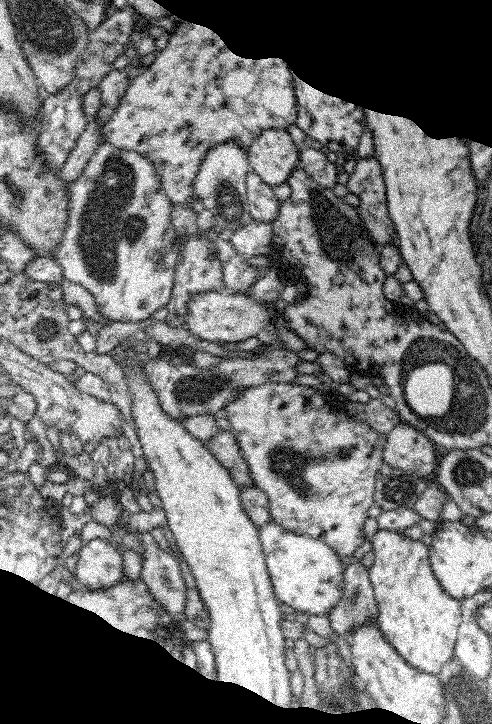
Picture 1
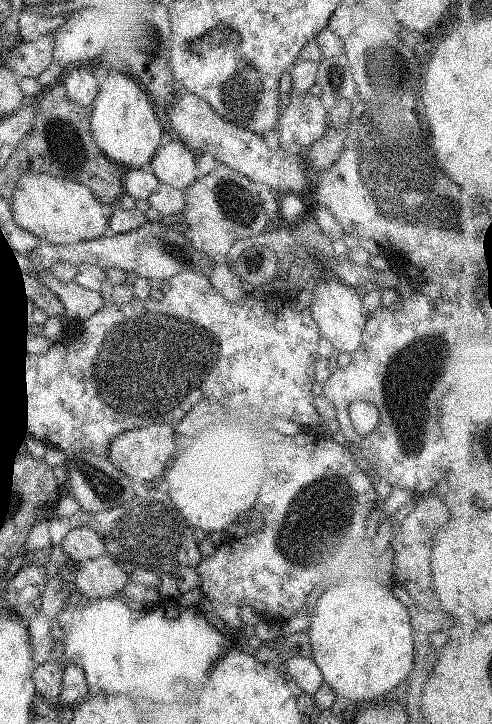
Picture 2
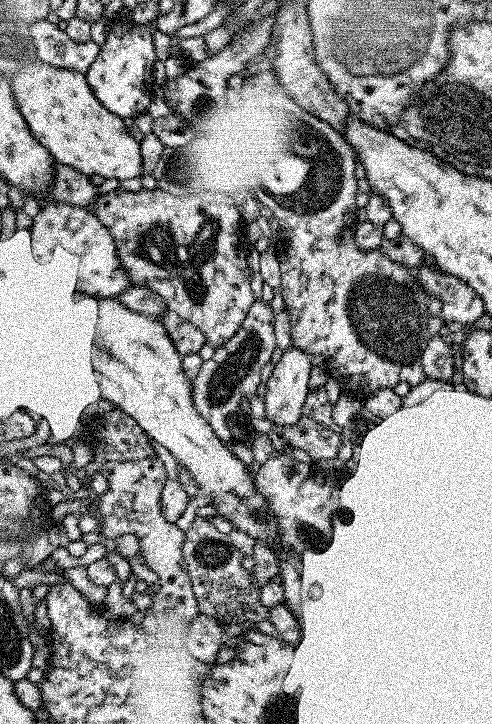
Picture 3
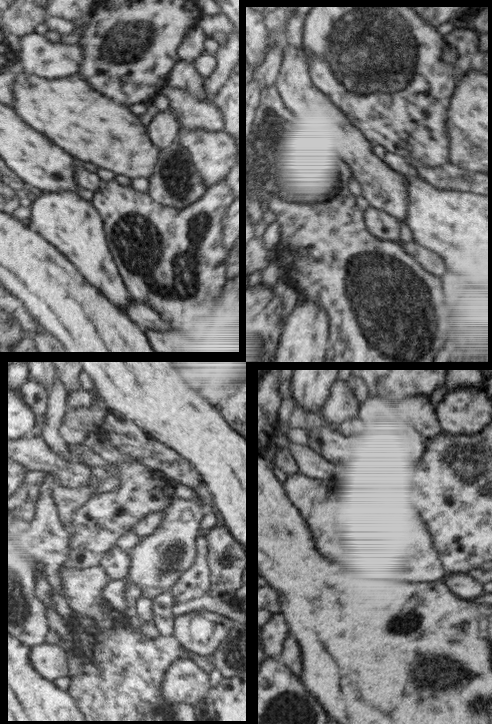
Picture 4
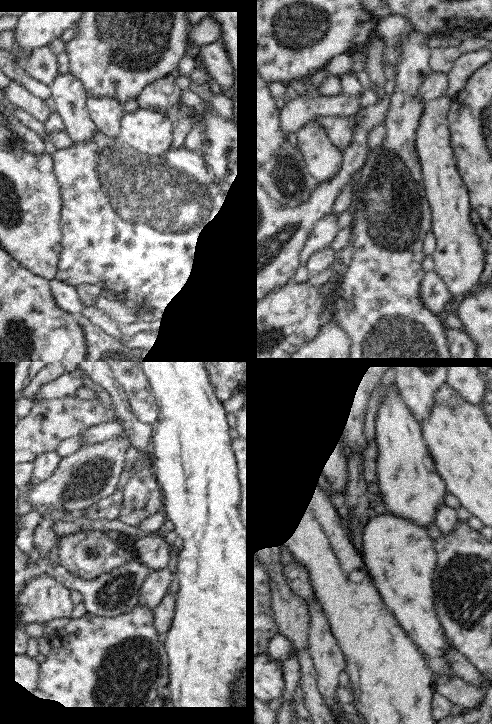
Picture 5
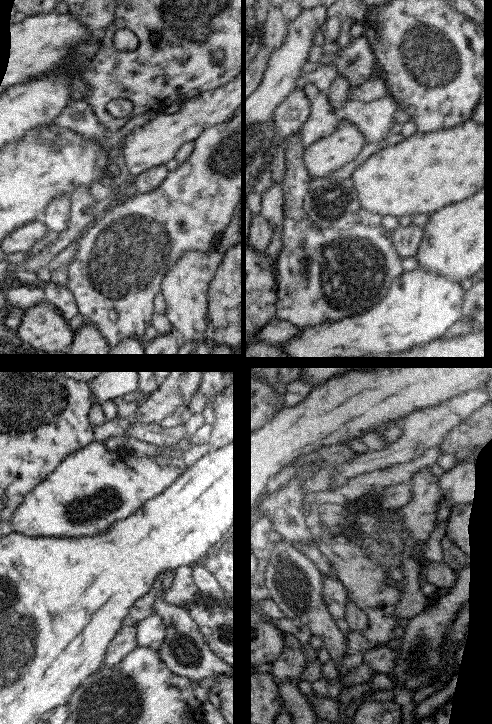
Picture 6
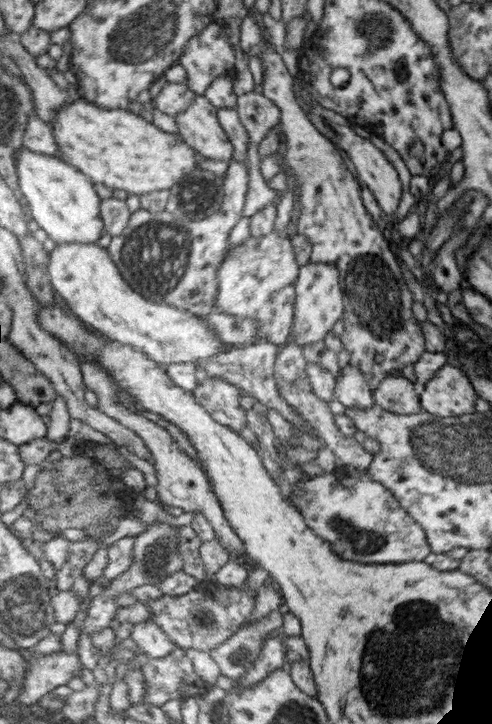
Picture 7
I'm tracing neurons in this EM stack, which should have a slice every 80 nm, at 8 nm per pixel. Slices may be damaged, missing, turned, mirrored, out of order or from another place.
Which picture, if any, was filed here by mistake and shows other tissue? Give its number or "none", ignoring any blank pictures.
2

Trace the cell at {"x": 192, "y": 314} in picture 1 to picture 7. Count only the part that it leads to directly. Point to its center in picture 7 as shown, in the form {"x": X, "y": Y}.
{"x": 319, "y": 301}

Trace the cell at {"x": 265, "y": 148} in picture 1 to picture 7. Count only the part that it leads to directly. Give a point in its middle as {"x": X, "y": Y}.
{"x": 450, "y": 394}

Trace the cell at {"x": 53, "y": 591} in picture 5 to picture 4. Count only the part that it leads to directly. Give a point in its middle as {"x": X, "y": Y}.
{"x": 187, "y": 683}

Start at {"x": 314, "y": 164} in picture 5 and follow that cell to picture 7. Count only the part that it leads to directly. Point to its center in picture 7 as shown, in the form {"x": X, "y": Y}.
{"x": 198, "y": 123}

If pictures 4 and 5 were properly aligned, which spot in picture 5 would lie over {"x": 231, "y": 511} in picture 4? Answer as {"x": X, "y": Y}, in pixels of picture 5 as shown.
{"x": 167, "y": 455}

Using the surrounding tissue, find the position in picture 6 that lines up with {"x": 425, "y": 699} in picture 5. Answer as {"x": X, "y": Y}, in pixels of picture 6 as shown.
{"x": 312, "y": 394}

